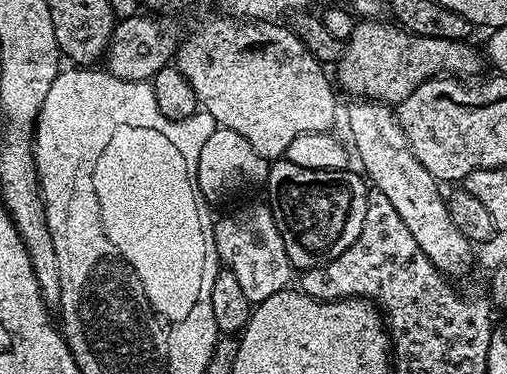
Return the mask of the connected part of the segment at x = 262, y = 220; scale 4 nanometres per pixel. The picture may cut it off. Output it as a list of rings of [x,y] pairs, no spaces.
[[[260,202],[243,206],[236,214],[221,219],[215,230],[213,226],[214,253],[218,261],[237,276],[241,289],[252,304],[269,300],[269,296],[288,289],[293,282],[293,267],[285,252],[285,240],[281,240],[270,205]]]

